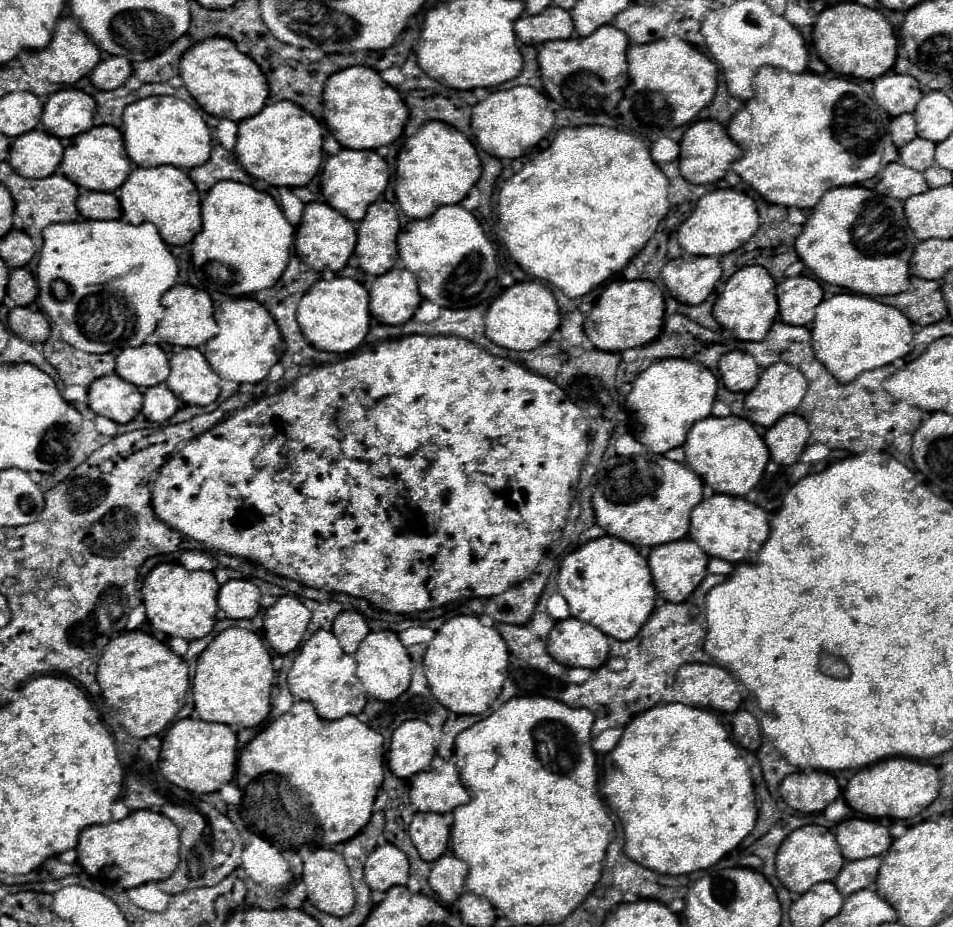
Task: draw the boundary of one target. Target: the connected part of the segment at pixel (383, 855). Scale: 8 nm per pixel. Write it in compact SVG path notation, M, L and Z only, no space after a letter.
M385 843L369 855L365 867L365 881L371 889L385 893L393 885L407 885L407 879L409 863L399 847Z

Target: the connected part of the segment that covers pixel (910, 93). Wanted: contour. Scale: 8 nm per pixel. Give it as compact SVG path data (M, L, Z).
M885 73L875 81L875 99L893 117L913 113L919 99L919 83L911 75Z

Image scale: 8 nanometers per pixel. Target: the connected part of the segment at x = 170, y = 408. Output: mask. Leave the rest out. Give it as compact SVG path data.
M165 383L149 387L143 395L143 413L151 421L167 421L175 415L179 405L179 399L169 391L169 387L165 387Z

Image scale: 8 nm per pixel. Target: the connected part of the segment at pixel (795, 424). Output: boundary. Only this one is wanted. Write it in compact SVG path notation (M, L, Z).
M785 415L781 417L765 435L765 445L771 451L771 459L779 465L793 465L799 461L807 441L811 437L811 429L805 417L801 415Z

